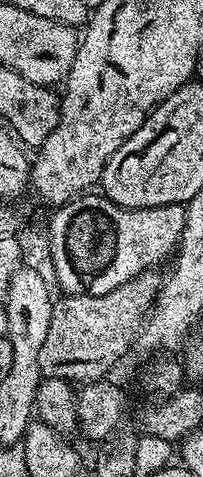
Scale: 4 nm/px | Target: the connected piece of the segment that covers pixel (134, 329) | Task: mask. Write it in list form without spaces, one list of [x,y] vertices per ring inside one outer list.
[[[149,270],[139,272],[130,282],[122,282],[110,294],[98,294],[97,296],[69,296],[61,295],[53,303],[50,314],[50,330],[46,330],[46,342],[42,342],[42,351],[38,354],[41,373],[45,377],[53,376],[69,382],[95,382],[103,380],[109,374],[108,371],[123,358],[128,352],[128,347],[135,342],[146,328],[146,321],[156,307],[159,298],[162,276],[159,271]]]

